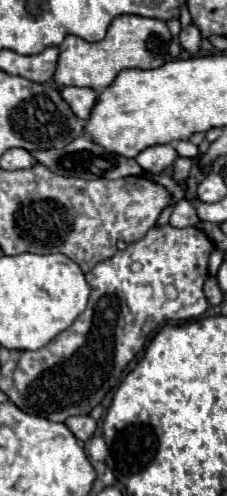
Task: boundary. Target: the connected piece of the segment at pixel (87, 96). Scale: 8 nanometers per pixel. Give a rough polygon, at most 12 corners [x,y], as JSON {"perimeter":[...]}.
{"perimeter":[[58,87],[74,115],[86,119],[98,93],[86,87]]}

